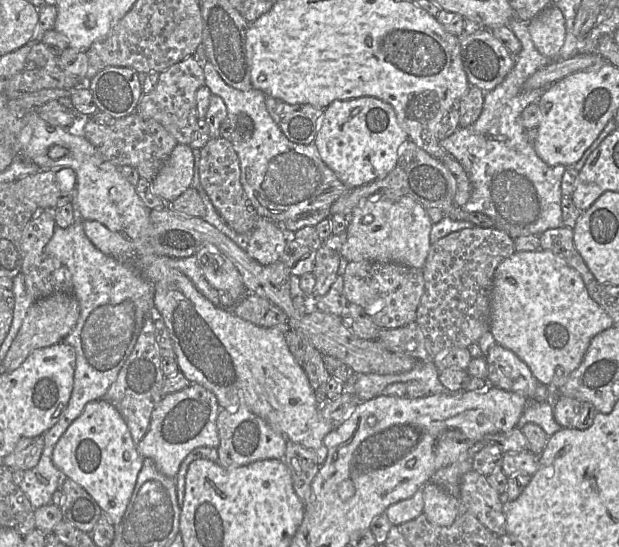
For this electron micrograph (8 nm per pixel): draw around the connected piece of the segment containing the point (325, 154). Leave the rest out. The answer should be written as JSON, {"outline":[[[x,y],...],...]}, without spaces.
{"outline":[[[375,97],[336,100],[324,109],[314,144],[320,158],[349,189],[385,178],[396,166],[401,145],[408,139],[392,106]]]}

